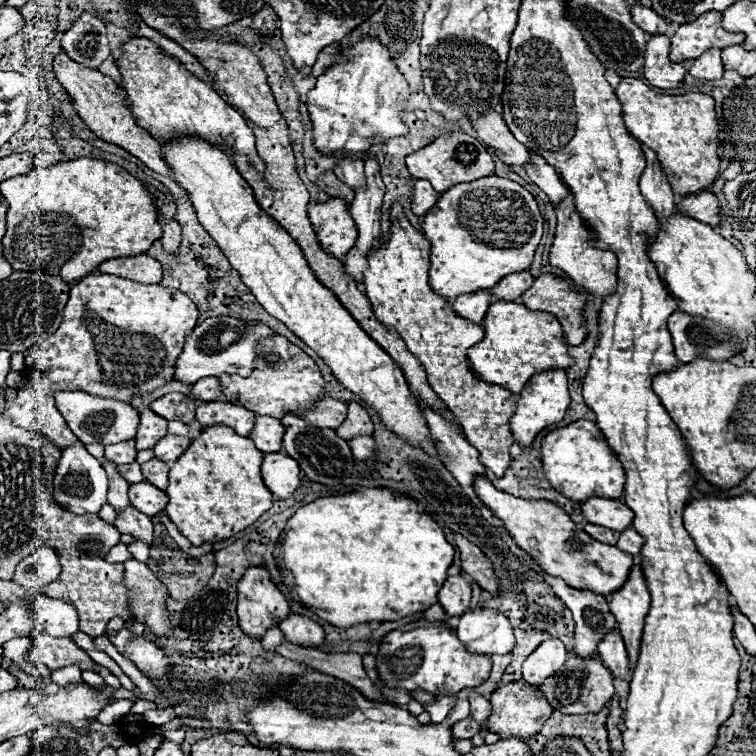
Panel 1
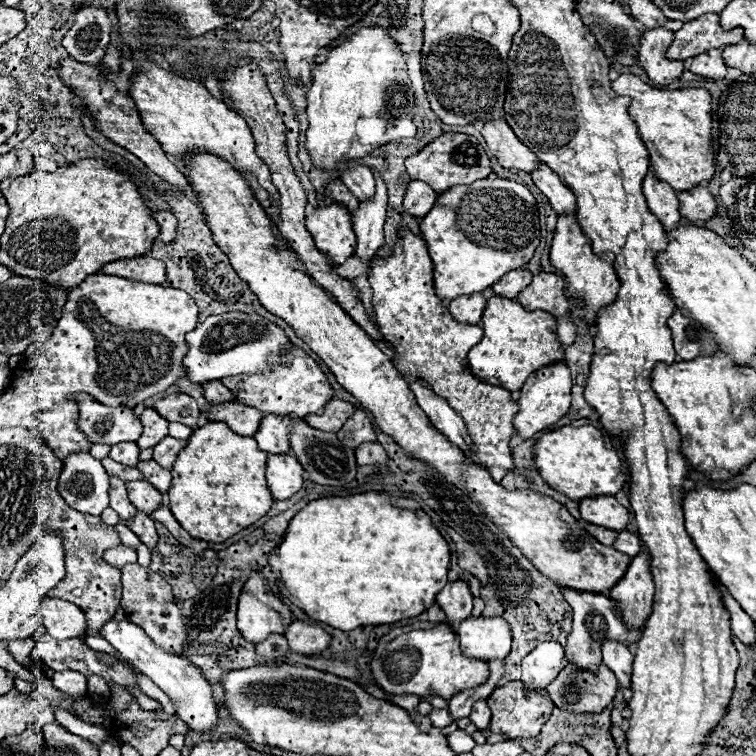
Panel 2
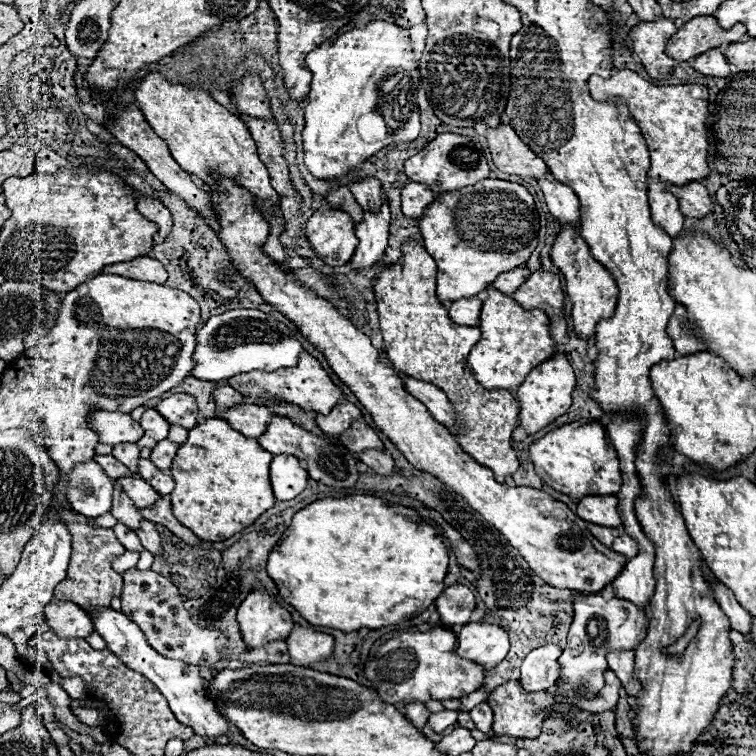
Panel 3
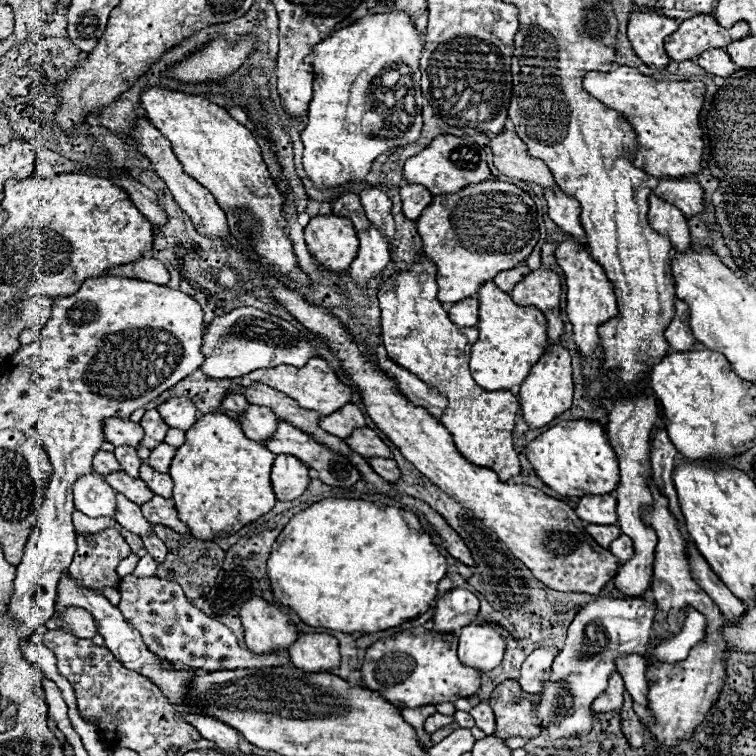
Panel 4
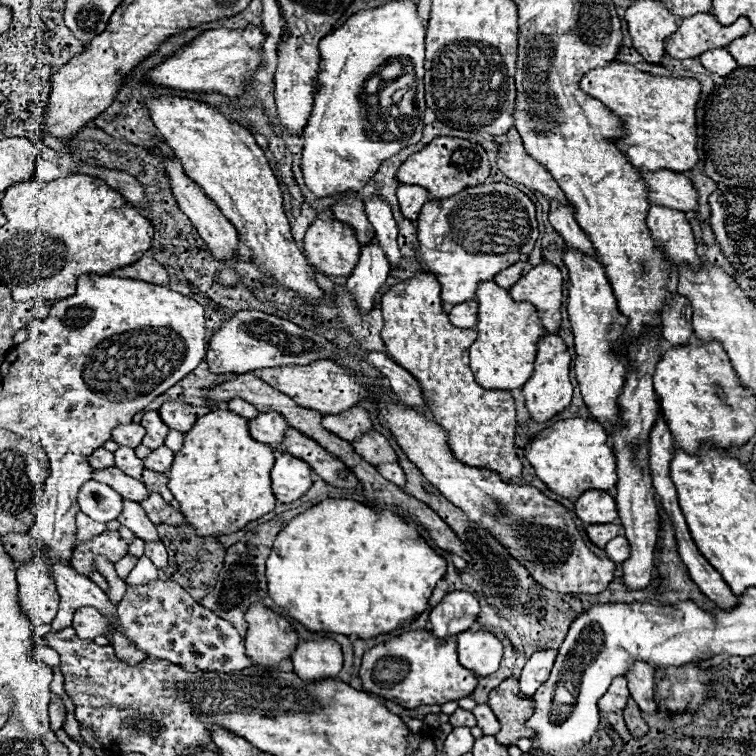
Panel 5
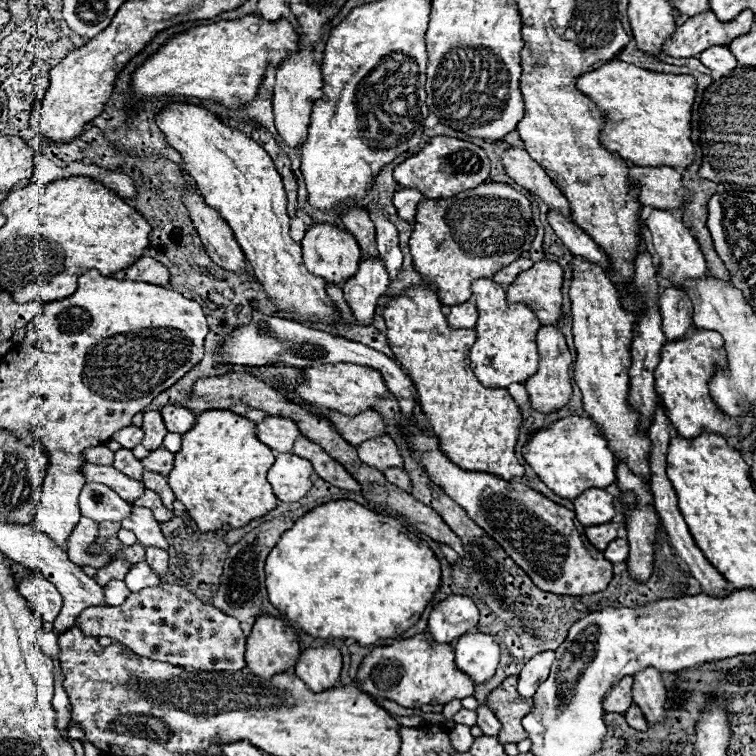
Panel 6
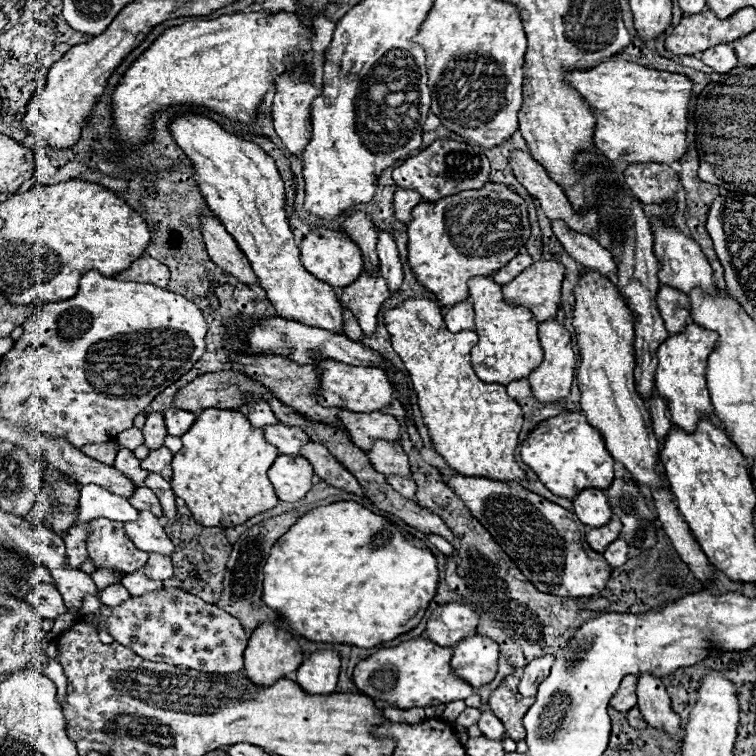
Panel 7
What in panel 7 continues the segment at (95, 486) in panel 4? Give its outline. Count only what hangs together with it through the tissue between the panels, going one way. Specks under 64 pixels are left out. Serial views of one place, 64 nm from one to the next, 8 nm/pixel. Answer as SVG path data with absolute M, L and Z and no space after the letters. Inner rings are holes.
M96 484L82 486L80 490L80 514L72 525L90 522L94 518L110 518L118 522L136 522L138 510L122 496L116 496Z

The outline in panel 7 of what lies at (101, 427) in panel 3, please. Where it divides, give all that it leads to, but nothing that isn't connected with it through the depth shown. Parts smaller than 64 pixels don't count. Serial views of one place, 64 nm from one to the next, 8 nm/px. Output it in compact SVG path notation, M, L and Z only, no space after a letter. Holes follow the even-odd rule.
M128 428L122 434L118 434L114 440L116 440L116 444L120 444L122 448L128 448L128 450L134 450L144 444L144 436L142 436L140 428Z

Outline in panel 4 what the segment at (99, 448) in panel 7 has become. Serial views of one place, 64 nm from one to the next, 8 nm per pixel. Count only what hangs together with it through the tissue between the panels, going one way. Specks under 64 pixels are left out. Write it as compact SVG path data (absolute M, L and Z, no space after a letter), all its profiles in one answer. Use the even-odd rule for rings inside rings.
M98 450L98 452L96 452L92 466L94 466L94 470L96 470L98 474L106 474L106 472L110 474L110 472L114 472L114 470L120 470L120 466L118 466L118 462L116 462L116 458L114 458L114 452L104 452L104 450Z

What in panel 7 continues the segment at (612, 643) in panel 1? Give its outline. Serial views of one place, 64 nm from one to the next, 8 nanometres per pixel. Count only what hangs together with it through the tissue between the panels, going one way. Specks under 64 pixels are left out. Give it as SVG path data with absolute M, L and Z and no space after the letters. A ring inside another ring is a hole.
M640 674L638 676L638 708L648 722L648 726L672 734L676 740L682 736L682 720L672 710L670 698L666 694L666 688L660 678L654 678L652 674Z

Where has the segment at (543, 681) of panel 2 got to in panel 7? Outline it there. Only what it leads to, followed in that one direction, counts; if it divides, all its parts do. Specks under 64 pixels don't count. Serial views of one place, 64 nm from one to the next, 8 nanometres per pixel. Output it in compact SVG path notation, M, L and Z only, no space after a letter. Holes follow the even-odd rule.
M550 654L528 662L528 666L524 668L524 674L520 678L518 692L522 696L536 696L536 686L548 676L548 670L552 668L552 662L554 662L554 656L550 656Z

